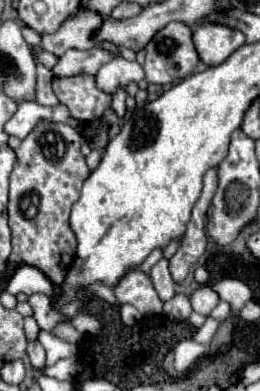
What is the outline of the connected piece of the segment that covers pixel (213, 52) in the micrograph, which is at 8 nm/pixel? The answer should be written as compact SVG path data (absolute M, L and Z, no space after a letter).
M202 22L194 30L194 44L200 54L200 60L208 66L222 64L234 50L244 44L244 34L238 28L216 24L216 22Z

